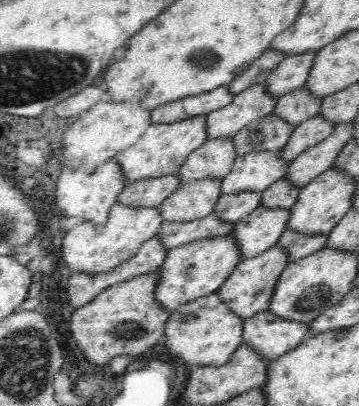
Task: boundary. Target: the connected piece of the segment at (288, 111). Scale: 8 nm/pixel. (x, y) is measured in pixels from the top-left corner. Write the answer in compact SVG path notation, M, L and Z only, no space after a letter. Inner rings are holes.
M296 88L278 97L272 114L294 125L318 114L322 98L316 97L308 88Z

